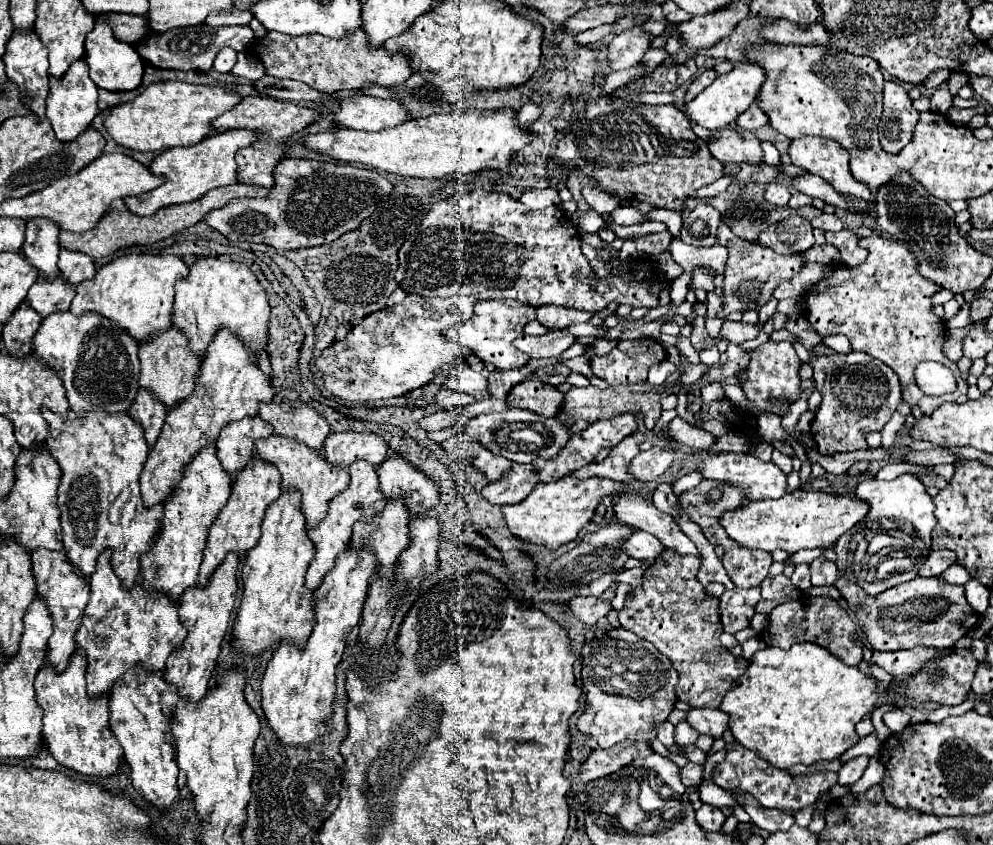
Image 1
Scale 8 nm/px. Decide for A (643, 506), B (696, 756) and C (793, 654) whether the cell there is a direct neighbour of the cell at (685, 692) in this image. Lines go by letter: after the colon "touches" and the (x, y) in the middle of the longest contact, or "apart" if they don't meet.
A: touches (681, 554)
B: apart
C: touches (734, 683)

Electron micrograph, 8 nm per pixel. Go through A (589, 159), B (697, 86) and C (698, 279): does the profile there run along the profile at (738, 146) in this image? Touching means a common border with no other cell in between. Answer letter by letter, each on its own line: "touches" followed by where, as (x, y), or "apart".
A: touches (714, 155)
B: apart
C: apart

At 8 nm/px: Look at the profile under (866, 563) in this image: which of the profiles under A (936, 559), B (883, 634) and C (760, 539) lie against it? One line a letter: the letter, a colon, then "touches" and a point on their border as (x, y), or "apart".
A: touches (923, 562)
B: touches (879, 592)
C: touches (859, 520)

